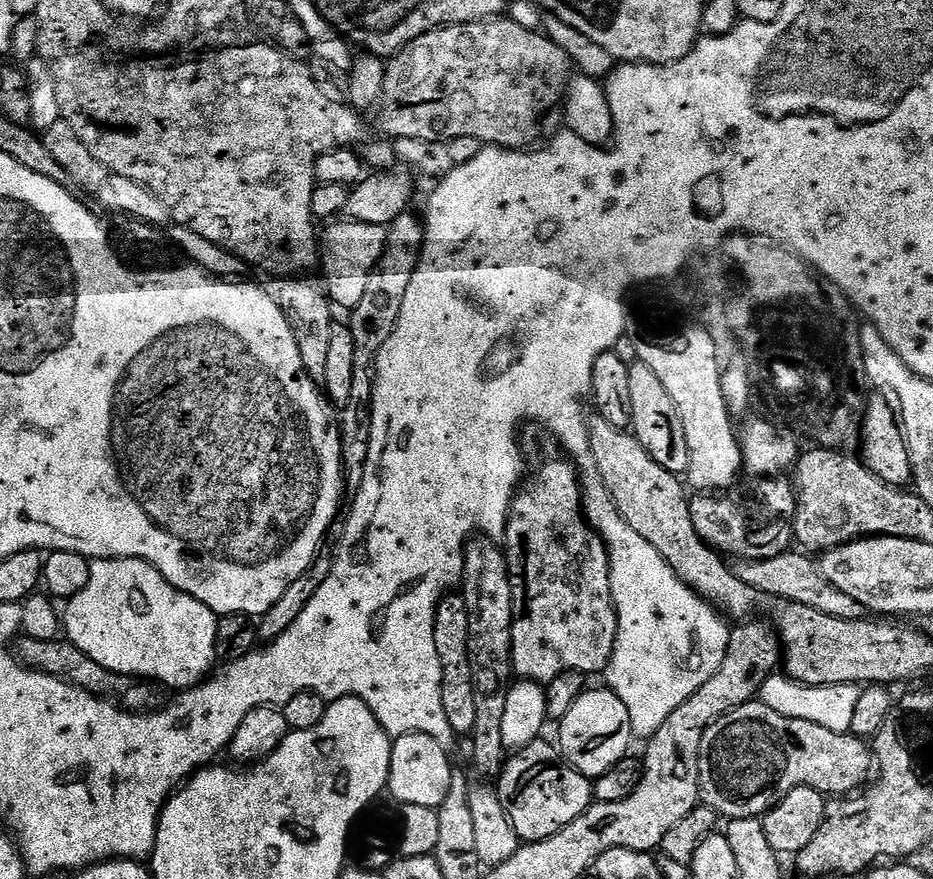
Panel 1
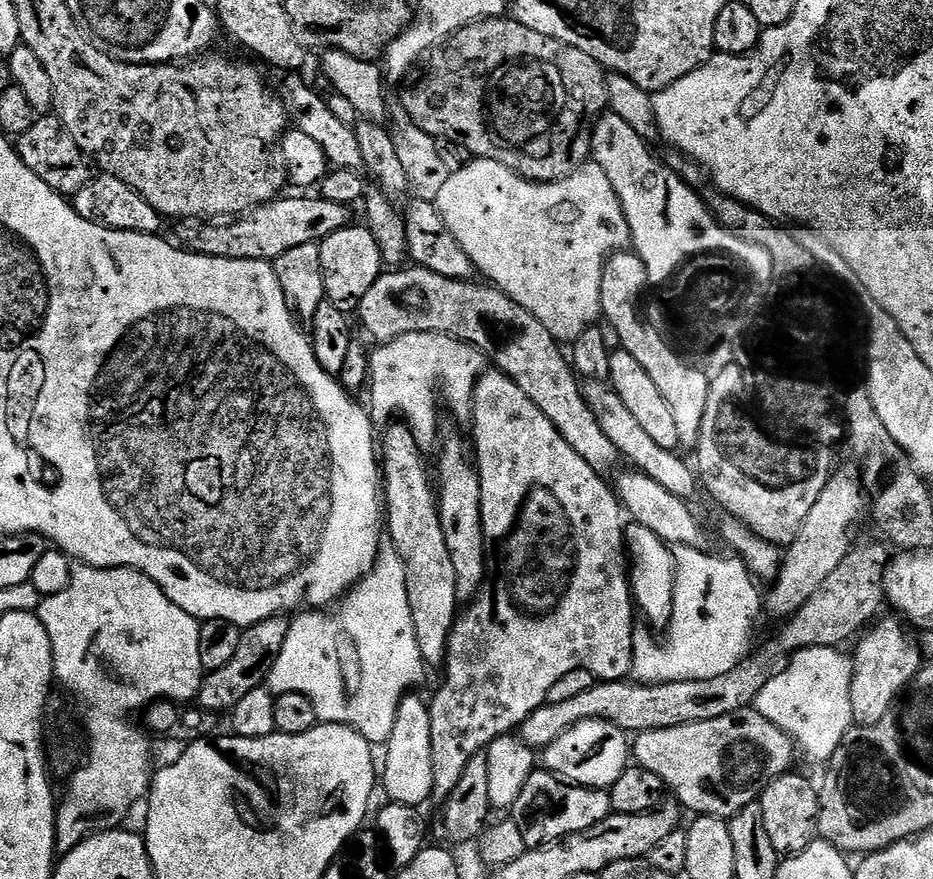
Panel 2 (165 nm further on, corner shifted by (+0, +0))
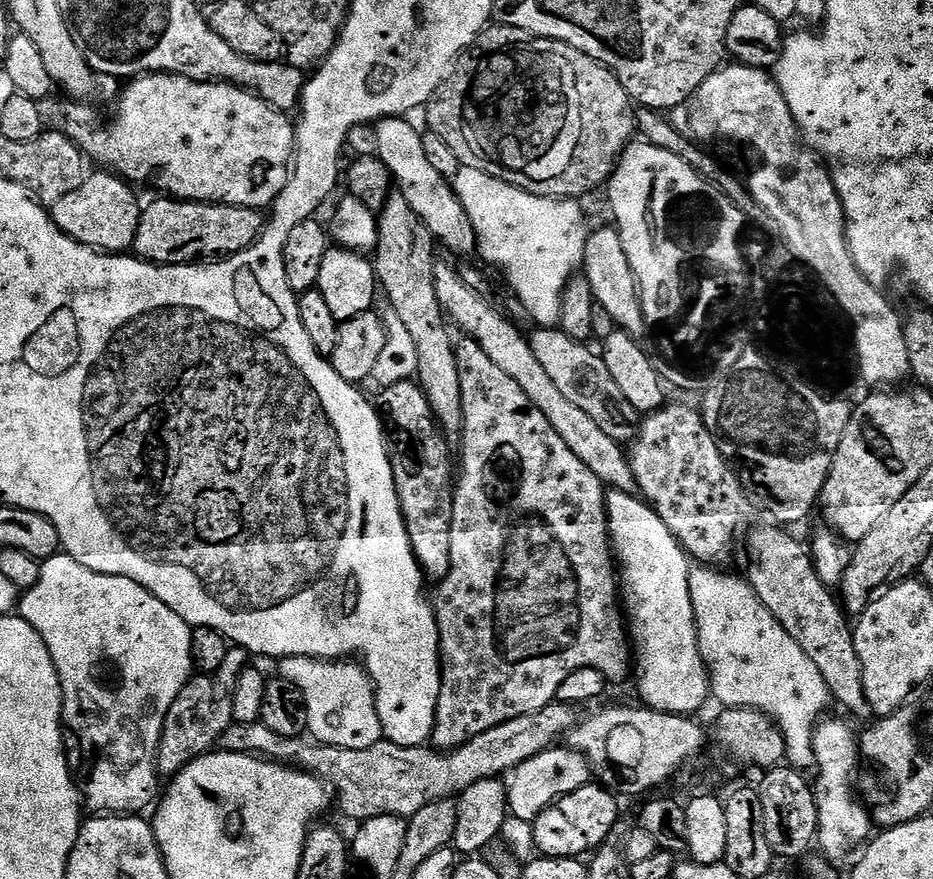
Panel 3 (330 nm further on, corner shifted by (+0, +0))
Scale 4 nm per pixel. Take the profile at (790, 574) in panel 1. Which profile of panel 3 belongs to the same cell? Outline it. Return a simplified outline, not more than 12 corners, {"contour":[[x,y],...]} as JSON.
{"contour":[[437,263],[445,317],[522,386],[558,438],[618,492],[627,451],[569,402],[527,335],[455,267]]}

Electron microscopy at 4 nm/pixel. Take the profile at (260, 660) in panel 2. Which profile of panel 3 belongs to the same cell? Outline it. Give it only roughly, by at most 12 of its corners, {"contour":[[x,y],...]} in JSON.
{"contour":[[249,653],[193,675],[162,726],[156,766],[175,776],[234,723]]}

